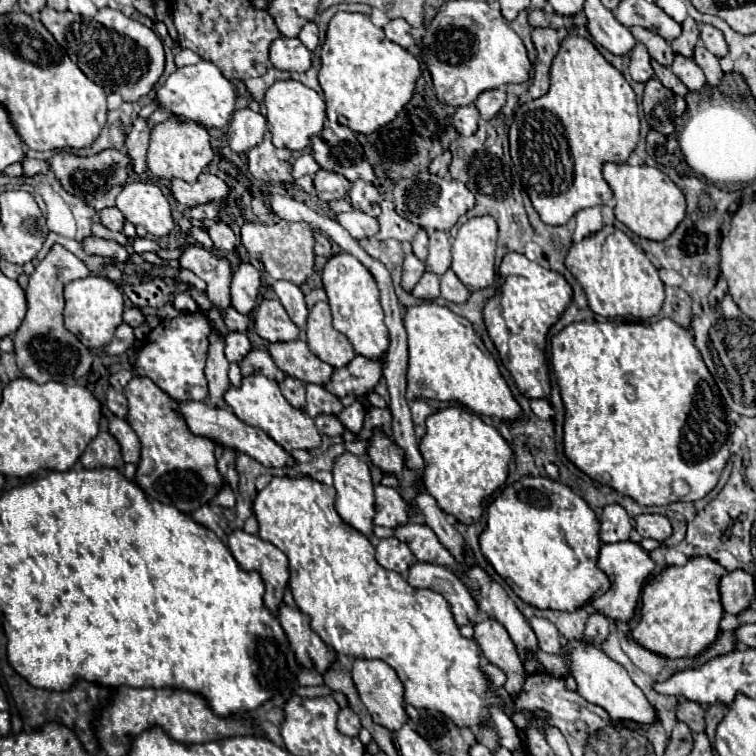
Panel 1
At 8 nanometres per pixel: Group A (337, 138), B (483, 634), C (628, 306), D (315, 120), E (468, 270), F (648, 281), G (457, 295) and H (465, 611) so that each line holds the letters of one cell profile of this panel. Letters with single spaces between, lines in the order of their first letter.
A
B
C F
D
E
G
H

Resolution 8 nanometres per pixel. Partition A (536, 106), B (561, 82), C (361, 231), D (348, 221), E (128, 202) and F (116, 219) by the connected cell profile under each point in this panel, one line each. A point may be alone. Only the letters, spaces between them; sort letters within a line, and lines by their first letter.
A B
C D
E
F

